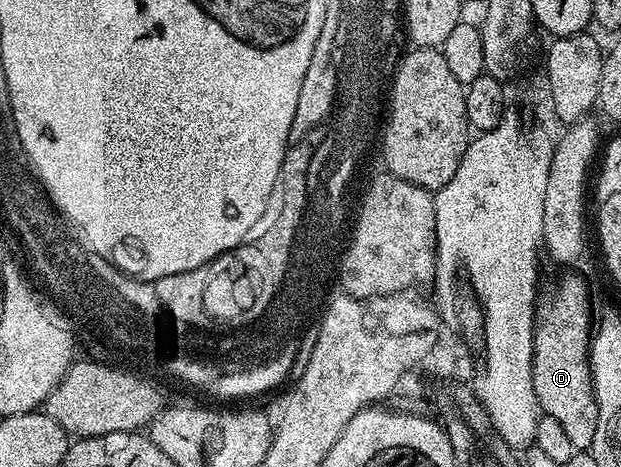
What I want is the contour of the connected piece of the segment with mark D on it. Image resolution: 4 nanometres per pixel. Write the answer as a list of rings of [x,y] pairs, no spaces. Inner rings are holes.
[[[570,274],[546,299],[540,302],[540,324],[534,328],[534,387],[536,400],[542,414],[551,414],[560,420],[568,440],[572,440],[575,451],[589,451],[596,436],[598,423],[598,401],[594,395],[594,377],[590,371],[590,339],[592,337],[592,314],[590,318],[590,290],[586,282]]]

